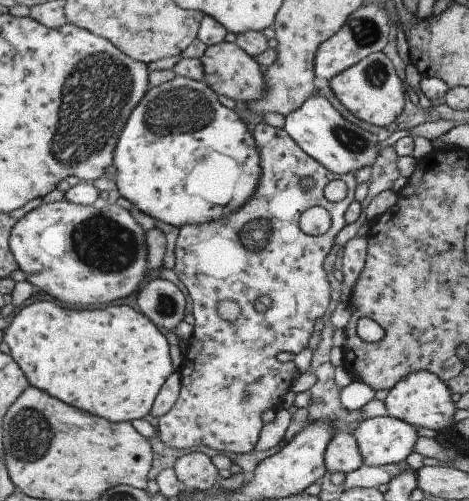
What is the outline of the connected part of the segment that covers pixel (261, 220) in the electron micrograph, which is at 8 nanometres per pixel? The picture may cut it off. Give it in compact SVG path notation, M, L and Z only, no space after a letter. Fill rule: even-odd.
M259 122L250 135L254 139L260 163L260 178L252 198L237 211L229 211L219 220L199 226L180 227L174 244L172 270L191 297L194 325L187 340L187 348L182 354L183 362L178 368L179 393L170 409L157 421L156 433L165 447L189 449L205 445L219 454L249 453L263 427L261 413L269 409L274 412L281 409L283 396L289 391L291 381L299 375L293 356L307 347L315 321L325 315L329 305L329 284L321 264L334 244L335 236L346 225L345 210L353 201L356 186L353 174L331 173L318 161L311 159L285 133L284 128ZM301 177L311 178L315 183L313 189L301 191ZM331 179L341 179L346 185L346 195L341 201L329 202L323 198L323 187ZM311 206L322 207L330 217L330 227L318 236L305 235L298 228L301 212ZM260 295L267 295L271 299L271 306L264 313L253 310L253 302ZM223 299L232 299L241 308L241 314L233 324L221 320L216 314L215 306Z

